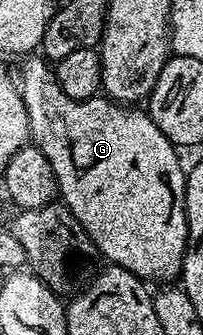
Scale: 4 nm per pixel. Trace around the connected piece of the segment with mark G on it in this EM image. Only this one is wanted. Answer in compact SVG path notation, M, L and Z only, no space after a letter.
M31 54L24 60L27 61L20 66L19 72L17 68L17 83L19 92L23 95L25 110L29 118L30 143L39 148L41 154L45 154L45 158L49 158L49 166L53 166L53 174L59 187L58 195L61 197L62 203L66 204L70 212L77 218L77 222L81 222L81 226L87 231L95 247L99 249L99 255L104 261L129 270L134 276L139 277L144 282L152 282L151 280L163 280L159 282L174 281L171 279L174 276L176 279L182 273L183 256L187 252L187 211L185 210L187 172L185 171L185 164L183 168L182 162L179 161L178 154L180 155L180 153L177 151L176 145L172 144L169 138L165 138L165 134L161 134L161 130L157 130L157 122L153 122L146 111L139 109L138 112L138 107L120 104L103 94L88 100L69 98L69 94L65 94L65 90L61 90L61 86L55 80L54 71L52 71L48 61L42 55Z

